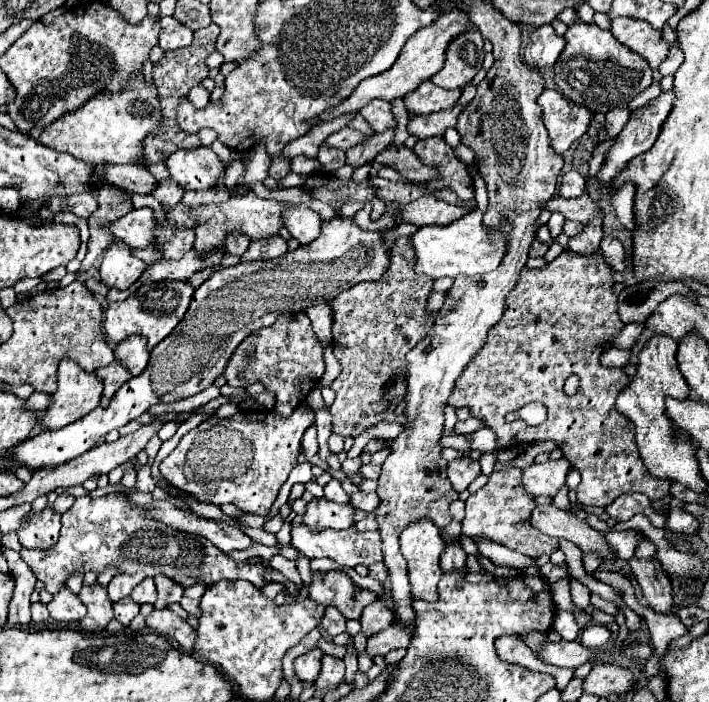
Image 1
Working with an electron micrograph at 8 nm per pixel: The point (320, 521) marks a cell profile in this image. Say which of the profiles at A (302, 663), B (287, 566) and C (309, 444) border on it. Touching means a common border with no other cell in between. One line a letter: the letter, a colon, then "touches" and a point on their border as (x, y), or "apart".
A: apart
B: apart
C: apart

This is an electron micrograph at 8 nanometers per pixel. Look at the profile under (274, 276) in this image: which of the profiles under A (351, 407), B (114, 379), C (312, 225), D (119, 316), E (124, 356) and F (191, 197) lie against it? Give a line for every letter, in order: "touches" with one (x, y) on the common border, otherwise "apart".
A: touches (366, 281)
B: touches (115, 393)
C: touches (316, 237)
D: touches (178, 323)
E: touches (145, 366)
F: apart

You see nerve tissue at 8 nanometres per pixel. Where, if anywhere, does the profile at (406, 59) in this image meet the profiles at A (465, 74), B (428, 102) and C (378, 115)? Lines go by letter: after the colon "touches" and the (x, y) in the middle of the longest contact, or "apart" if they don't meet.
A: touches (448, 50)
B: touches (417, 88)
C: touches (374, 99)

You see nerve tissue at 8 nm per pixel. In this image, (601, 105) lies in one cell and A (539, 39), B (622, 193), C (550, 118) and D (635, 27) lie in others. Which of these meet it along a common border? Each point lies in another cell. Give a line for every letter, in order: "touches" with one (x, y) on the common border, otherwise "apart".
A: touches (561, 51)
B: apart
C: touches (574, 101)
D: touches (631, 50)

